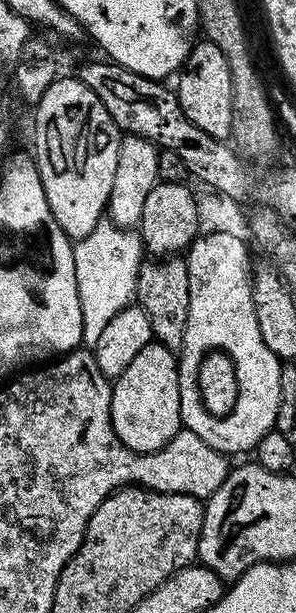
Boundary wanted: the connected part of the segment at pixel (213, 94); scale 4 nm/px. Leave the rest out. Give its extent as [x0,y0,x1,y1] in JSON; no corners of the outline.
[174,39,232,141]

